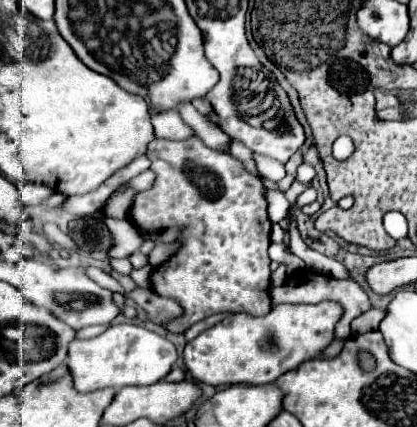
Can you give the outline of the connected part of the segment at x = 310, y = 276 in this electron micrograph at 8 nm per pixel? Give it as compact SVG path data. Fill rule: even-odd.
M302 269L302 271L306 271L306 275L302 275L302 277L294 275L282 287L272 287L272 291L270 291L272 303L320 303L320 301L338 301L344 307L344 315L338 321L336 339L350 337L350 323L352 323L352 319L356 319L358 315L362 315L364 311L368 311L372 307L366 291L356 281L350 281L350 279L340 281L340 279L334 279L334 277L330 277L326 273L320 273L320 271L314 271L314 269Z

